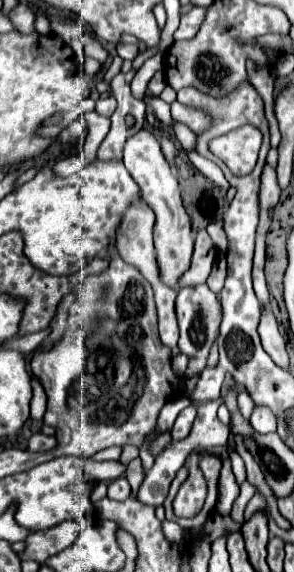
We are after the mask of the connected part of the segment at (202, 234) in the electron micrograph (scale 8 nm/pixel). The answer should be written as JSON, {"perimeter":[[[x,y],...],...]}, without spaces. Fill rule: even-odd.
{"perimeter":[[[199,230],[197,238],[195,238],[195,252],[193,252],[191,268],[181,276],[179,288],[205,282],[209,272],[211,272],[211,268],[213,268],[215,258],[217,258],[217,250],[215,250],[209,234],[205,230]]]}

